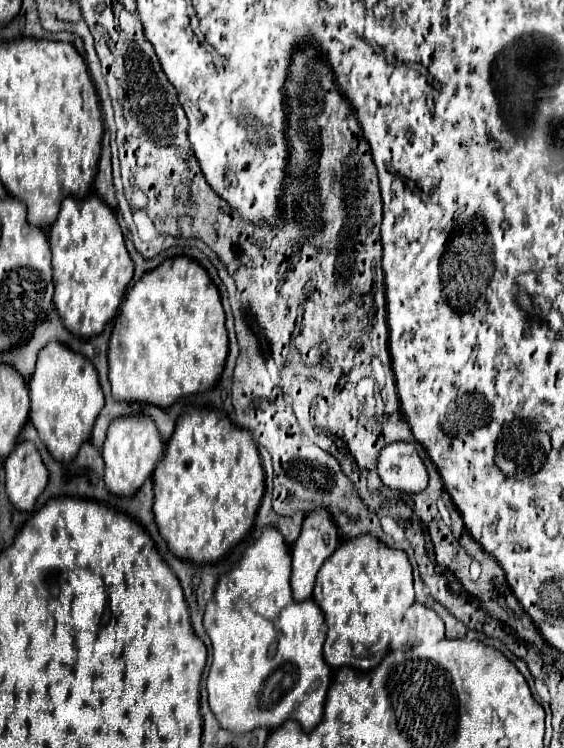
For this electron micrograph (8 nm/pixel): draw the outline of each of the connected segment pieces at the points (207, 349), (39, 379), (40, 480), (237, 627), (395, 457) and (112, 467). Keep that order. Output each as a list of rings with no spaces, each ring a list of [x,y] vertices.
[[[169,258],[133,284],[121,304],[119,316],[115,318],[109,342],[109,382],[113,398],[121,402],[143,402],[169,408],[183,396],[213,388],[223,374],[227,352],[225,312],[217,286],[213,286],[207,272],[191,258]]]
[[[49,342],[41,348],[37,358],[37,368],[29,380],[31,388],[31,424],[37,428],[39,438],[59,462],[69,462],[77,456],[81,444],[89,440],[95,418],[99,416],[105,400],[97,380],[97,370],[93,364],[69,350],[61,342]]]
[[[21,442],[5,460],[5,488],[11,504],[29,512],[47,486],[47,468],[33,442]]]
[[[265,528],[261,538],[251,544],[243,558],[233,566],[231,572],[227,572],[219,578],[217,582],[217,588],[215,588],[215,596],[207,604],[207,610],[205,610],[205,616],[203,616],[203,626],[211,638],[211,644],[213,644],[213,664],[209,668],[209,676],[207,676],[207,694],[209,694],[209,706],[211,706],[211,712],[215,714],[217,722],[221,724],[221,728],[229,730],[229,732],[251,732],[253,728],[277,728],[281,726],[285,720],[297,720],[305,730],[313,728],[321,716],[323,716],[323,706],[325,706],[325,692],[331,684],[331,670],[323,658],[323,642],[325,642],[325,634],[327,634],[327,626],[325,626],[325,616],[321,612],[321,608],[313,602],[313,600],[305,600],[305,602],[295,602],[293,596],[291,596],[291,584],[289,584],[289,578],[291,578],[291,556],[289,556],[289,548],[283,540],[283,536],[279,534],[279,530],[275,528]]]
[[[391,442],[377,456],[377,472],[385,486],[421,492],[427,488],[427,468],[415,448],[415,442]]]
[[[125,416],[113,420],[107,432],[105,446],[101,450],[105,460],[105,488],[117,496],[135,496],[135,492],[143,486],[143,482],[153,476],[153,468],[157,466],[157,460],[161,460],[163,452],[165,446],[151,418]]]

